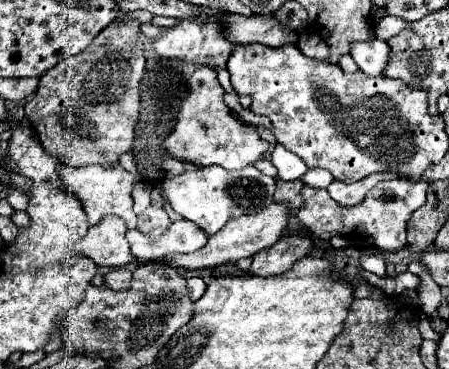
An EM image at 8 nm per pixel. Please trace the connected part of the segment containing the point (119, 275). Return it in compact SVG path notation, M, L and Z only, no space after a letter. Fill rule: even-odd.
M121 267L121 269L111 269L105 273L105 287L113 289L113 291L123 291L129 289L131 285L131 271Z

